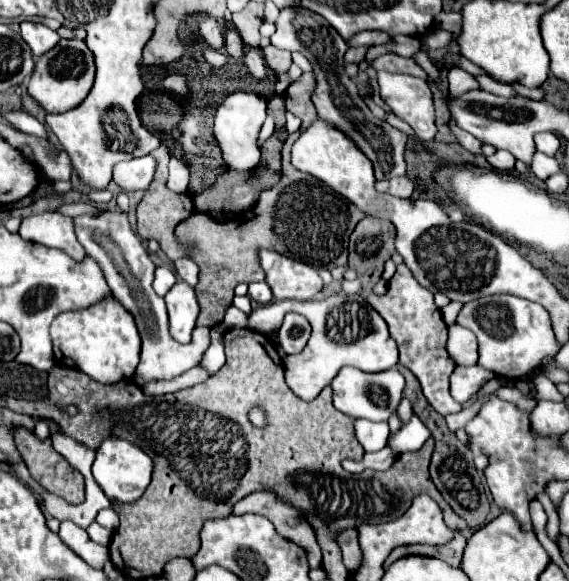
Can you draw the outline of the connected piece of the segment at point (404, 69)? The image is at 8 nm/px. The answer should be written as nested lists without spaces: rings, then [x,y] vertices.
[[[388,53],[388,55],[382,55],[378,59],[372,61],[372,67],[376,71],[390,71],[390,73],[410,73],[410,75],[416,75],[416,77],[422,77],[422,79],[428,79],[428,75],[412,61],[412,59],[406,59],[406,57],[400,57],[400,55],[394,55],[394,53]]]

